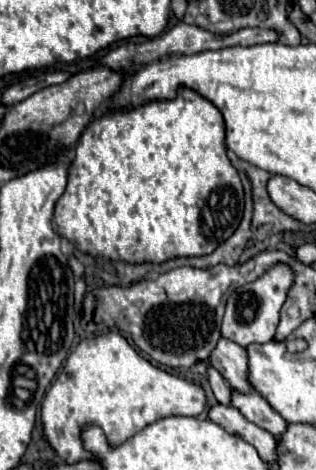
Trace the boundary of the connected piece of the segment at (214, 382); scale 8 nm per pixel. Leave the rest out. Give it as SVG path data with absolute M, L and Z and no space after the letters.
M209 368L209 384L211 384L211 390L213 390L217 402L231 406L231 390L229 390L227 382L223 380L223 376L219 376L219 372L215 368Z

